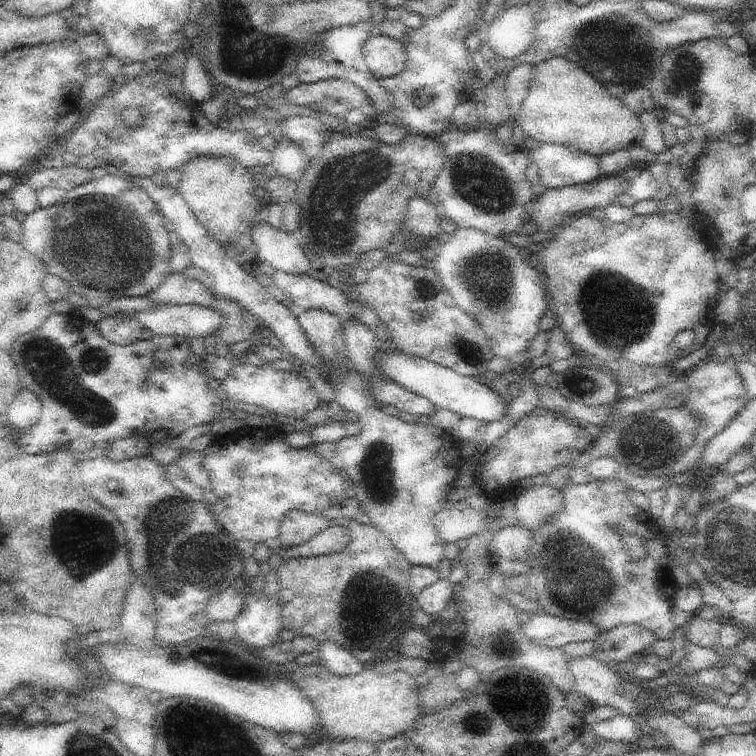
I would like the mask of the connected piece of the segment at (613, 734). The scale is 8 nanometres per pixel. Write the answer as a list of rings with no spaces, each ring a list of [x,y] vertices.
[[[616,714],[610,720],[604,720],[594,726],[594,732],[599,740],[608,742],[623,742],[627,744],[635,743],[644,735],[640,730],[637,718]]]

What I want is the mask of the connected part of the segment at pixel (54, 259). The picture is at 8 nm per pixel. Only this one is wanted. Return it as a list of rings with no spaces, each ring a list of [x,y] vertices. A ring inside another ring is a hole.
[[[106,173],[100,179],[93,178],[93,180],[90,180],[87,184],[66,191],[62,202],[58,202],[55,206],[41,207],[35,212],[28,214],[26,220],[22,223],[22,227],[23,234],[20,241],[22,246],[24,246],[30,254],[34,254],[36,258],[44,262],[49,274],[62,278],[74,293],[86,298],[94,309],[106,306],[106,304],[113,299],[129,297],[131,295],[147,295],[150,294],[150,292],[155,292],[166,282],[166,278],[172,275],[172,270],[170,270],[170,260],[172,259],[171,245],[168,230],[165,228],[163,215],[161,214],[160,208],[158,208],[158,204],[150,198],[146,190],[142,190],[142,188],[138,186],[138,182],[134,177],[129,176],[128,178],[123,178]]]

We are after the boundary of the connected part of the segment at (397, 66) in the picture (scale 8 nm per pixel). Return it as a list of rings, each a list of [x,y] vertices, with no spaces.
[[[375,32],[365,43],[363,56],[370,73],[376,78],[397,76],[406,67],[405,41]]]

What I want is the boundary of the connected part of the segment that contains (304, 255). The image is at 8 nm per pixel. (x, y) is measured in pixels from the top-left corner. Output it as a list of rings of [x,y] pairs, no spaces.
[[[256,222],[252,230],[259,262],[270,264],[275,271],[294,275],[306,274],[311,268],[311,255],[300,246],[297,236],[268,222]]]

